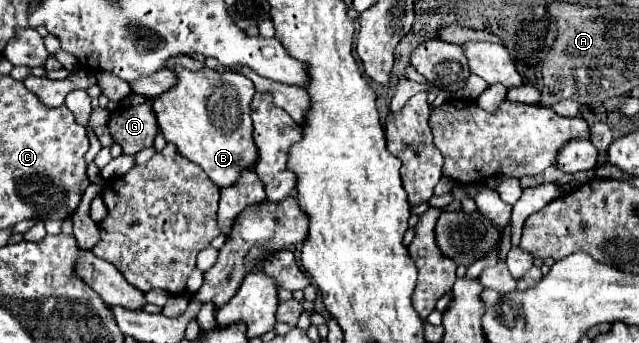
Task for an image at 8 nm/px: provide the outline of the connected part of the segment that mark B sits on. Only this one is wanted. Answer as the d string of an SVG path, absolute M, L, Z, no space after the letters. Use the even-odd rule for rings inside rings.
M176 68L174 72L178 74L178 86L154 98L154 112L166 142L174 142L178 154L198 164L218 188L224 190L234 186L238 178L246 170L252 170L258 160L258 148L252 138L252 118L250 118L250 100L256 92L252 80L248 80L244 74L238 72L216 72L210 68L198 72Z

